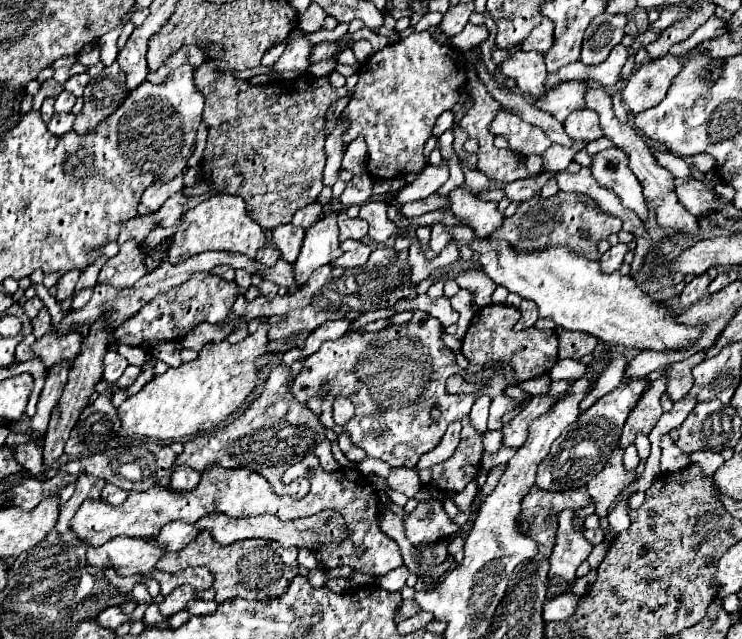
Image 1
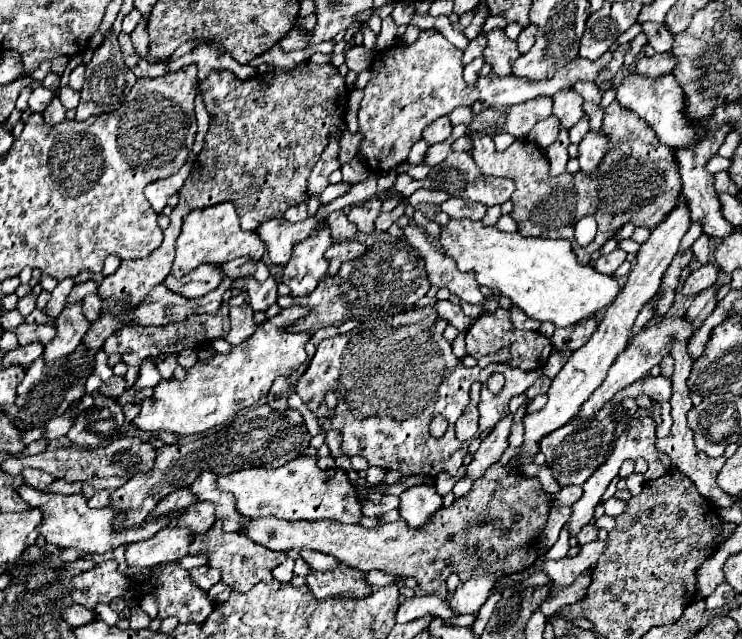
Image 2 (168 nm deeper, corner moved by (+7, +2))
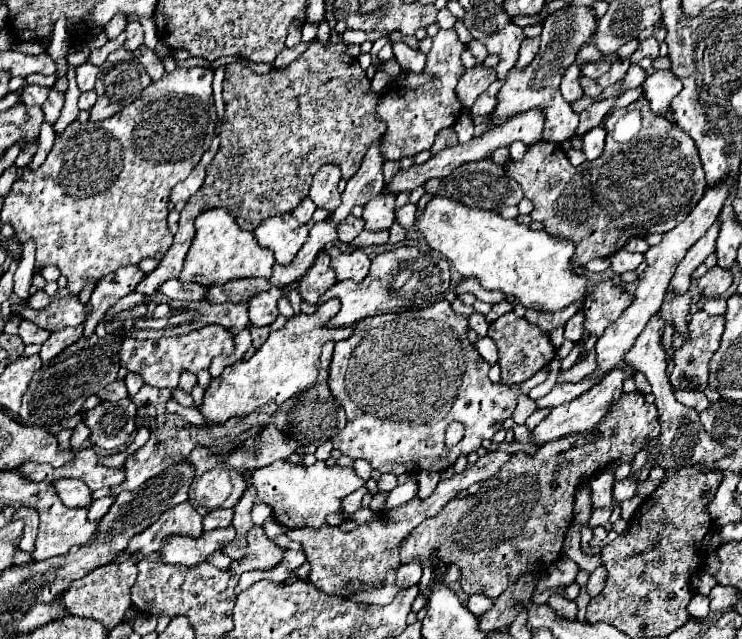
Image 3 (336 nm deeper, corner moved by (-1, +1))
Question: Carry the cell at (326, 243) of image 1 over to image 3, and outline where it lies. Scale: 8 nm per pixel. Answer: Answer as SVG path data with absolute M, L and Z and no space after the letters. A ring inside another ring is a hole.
M318 253L310 271L298 281L298 293L310 305L318 305L320 297L336 283L336 275L330 267L330 257L326 253Z

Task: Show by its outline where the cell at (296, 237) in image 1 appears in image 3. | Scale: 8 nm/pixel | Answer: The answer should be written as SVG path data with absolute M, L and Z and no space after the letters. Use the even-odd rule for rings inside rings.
M292 213L268 217L252 233L260 247L266 247L276 255L276 263L280 265L290 265L308 239L308 227L296 221Z

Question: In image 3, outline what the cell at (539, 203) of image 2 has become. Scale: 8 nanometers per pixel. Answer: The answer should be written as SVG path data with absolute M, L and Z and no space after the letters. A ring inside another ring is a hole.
M638 99L624 109L614 109L606 115L604 125L608 133L606 147L604 153L594 161L584 161L582 165L572 167L562 145L540 141L528 147L522 161L510 161L506 165L508 176L514 177L520 183L524 197L534 203L534 221L542 221L548 235L572 241L576 247L572 263L578 265L584 265L596 257L614 255L632 237L646 237L652 233L672 231L680 221L684 221L690 215L690 211L702 199L706 189L706 177L702 173L702 161L698 161L698 149L694 149L694 139L690 139L690 135L684 133L668 117L658 117L656 113L650 113L650 105L646 105L646 99ZM634 109L642 113L642 129L634 139L626 143L614 141L612 133L616 121Z

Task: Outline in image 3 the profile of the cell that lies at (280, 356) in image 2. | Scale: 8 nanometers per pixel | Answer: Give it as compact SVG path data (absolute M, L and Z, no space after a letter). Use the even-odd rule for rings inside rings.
M336 297L318 305L312 315L298 315L286 321L280 331L270 333L268 341L250 357L248 361L238 361L228 365L218 379L212 379L210 387L204 393L204 403L200 407L202 415L210 423L224 423L230 417L246 417L262 405L274 401L282 405L294 393L314 385L320 365L320 351L326 341L342 341L346 335L352 335L352 327L328 329L326 323L338 313L340 301Z

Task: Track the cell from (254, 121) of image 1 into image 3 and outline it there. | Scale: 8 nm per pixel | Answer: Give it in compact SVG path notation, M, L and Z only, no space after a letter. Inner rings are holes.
M332 29L330 41L322 43L314 39L308 49L290 65L280 69L270 69L264 75L256 75L242 63L234 61L226 65L224 77L224 121L220 131L220 149L206 169L206 181L202 189L186 201L186 207L180 213L178 233L174 235L174 245L160 261L158 269L148 273L144 281L136 287L140 293L156 293L158 287L168 281L170 277L178 277L182 271L184 257L194 239L194 219L214 207L226 209L236 223L244 231L254 231L264 219L272 215L292 213L300 201L308 195L312 175L326 163L338 165L342 171L342 179L350 179L362 165L366 149L386 133L386 123L376 115L376 107L380 101L380 93L374 93L370 87L370 79L366 77L364 69L360 67L358 59L346 53L348 45L342 41L342 35Z

